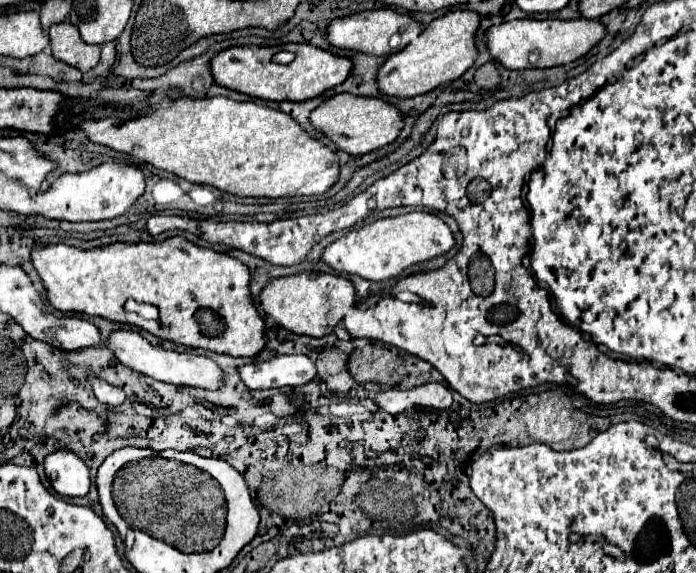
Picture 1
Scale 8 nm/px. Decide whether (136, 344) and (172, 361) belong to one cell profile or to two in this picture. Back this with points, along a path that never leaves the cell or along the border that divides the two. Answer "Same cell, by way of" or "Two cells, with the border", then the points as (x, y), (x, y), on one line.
Same cell, by way of (151, 361)

